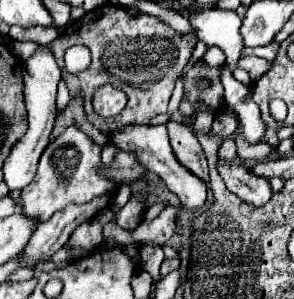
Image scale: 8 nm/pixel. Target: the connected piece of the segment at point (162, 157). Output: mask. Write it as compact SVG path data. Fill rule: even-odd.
M159 124L159 126L127 126L127 130L119 130L119 134L111 134L113 144L117 146L117 150L131 150L137 154L139 162L143 162L143 166L147 166L149 172L157 174L167 188L181 200L181 206L189 208L189 210L197 210L205 204L205 196L207 196L207 186L203 180L195 178L191 172L187 172L179 160L175 158L171 146L169 146L169 134L167 134L167 124Z

